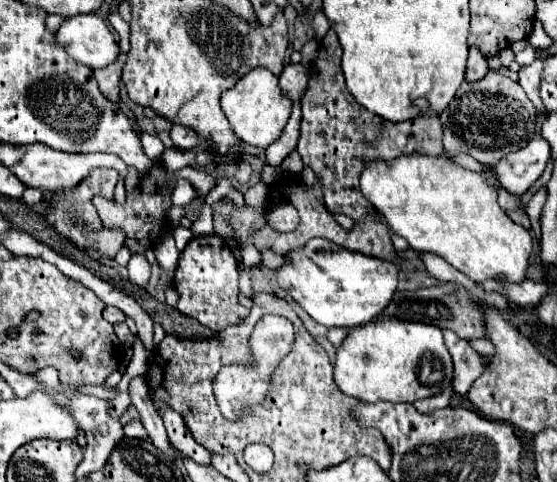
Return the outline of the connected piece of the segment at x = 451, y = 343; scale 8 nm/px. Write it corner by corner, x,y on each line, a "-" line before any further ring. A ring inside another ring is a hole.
443,331
445,345
453,357
455,363
455,375
453,375
453,389
459,395
465,395
471,387
471,383
485,371
485,363
477,351
471,349
471,345
463,339
459,339
453,331

